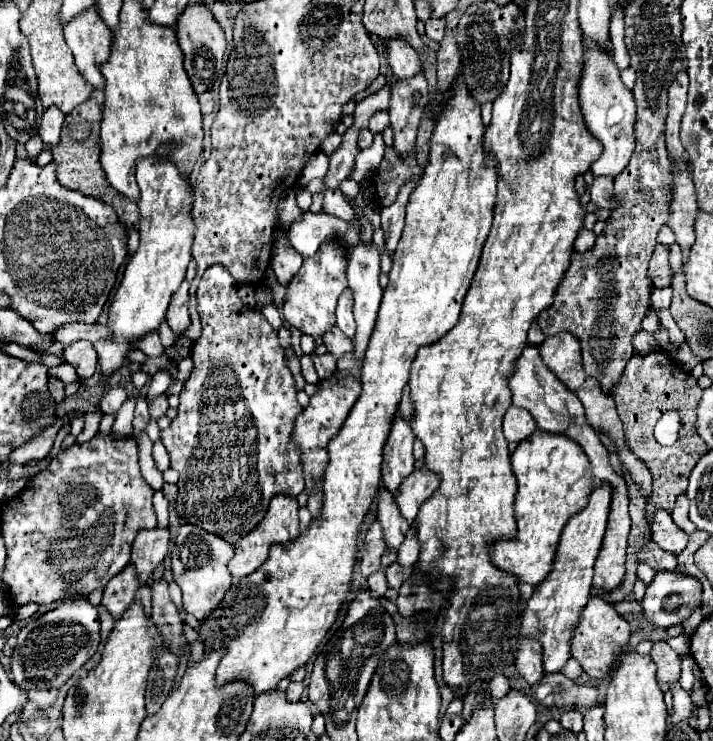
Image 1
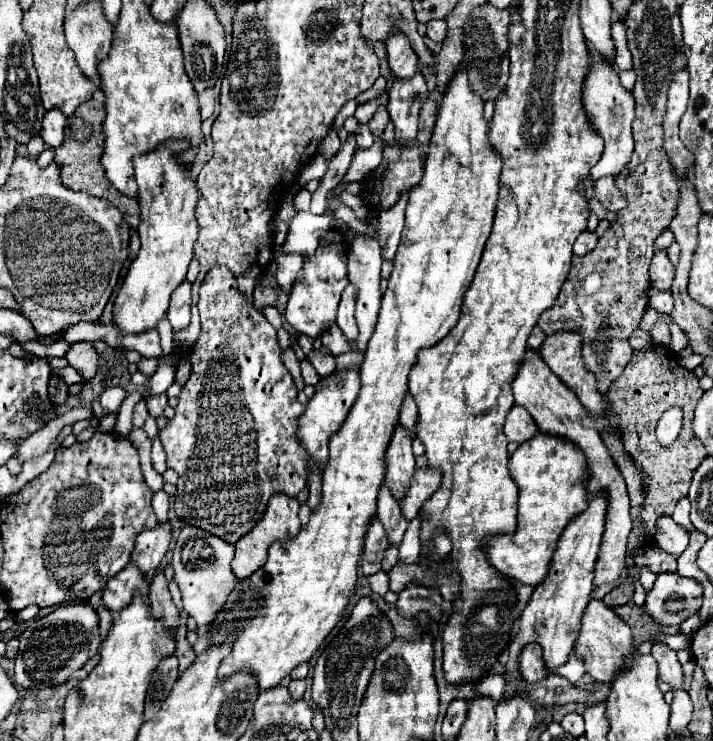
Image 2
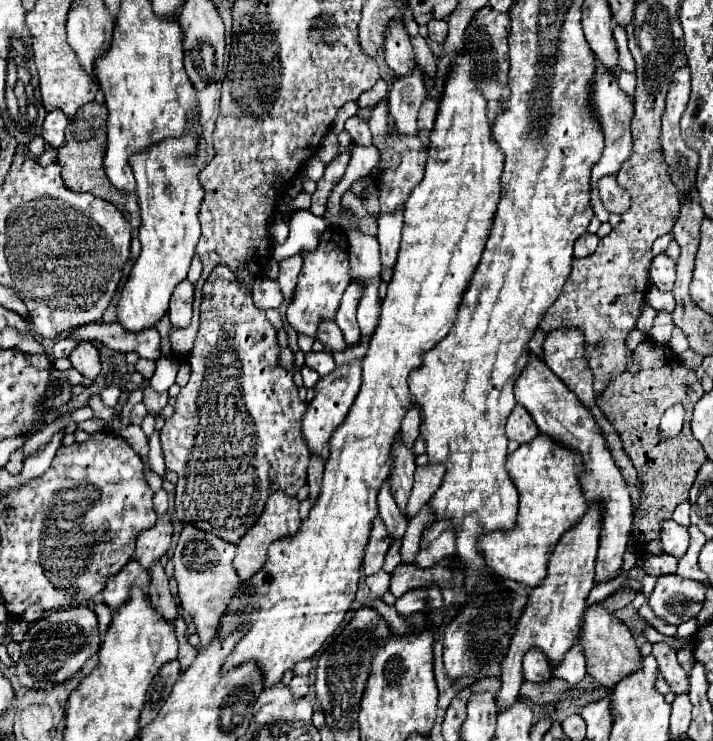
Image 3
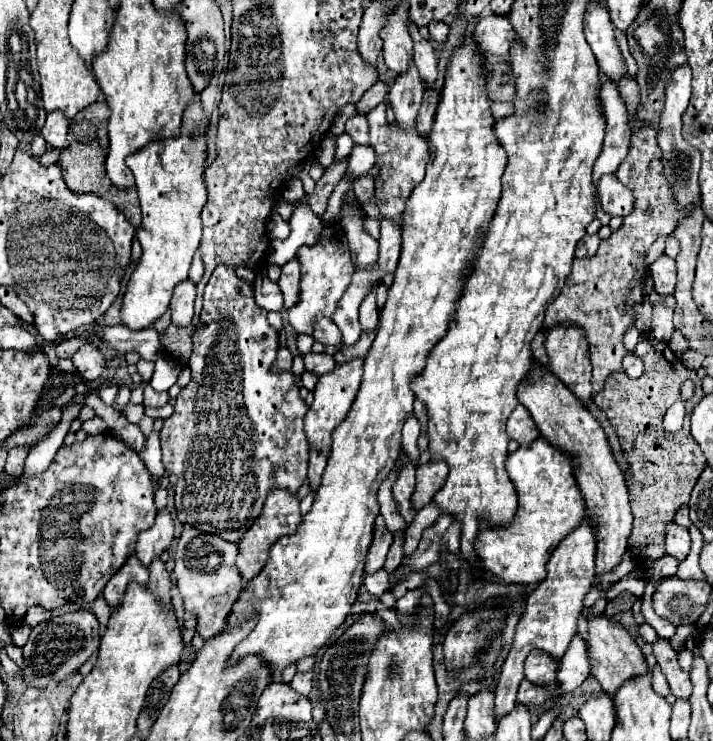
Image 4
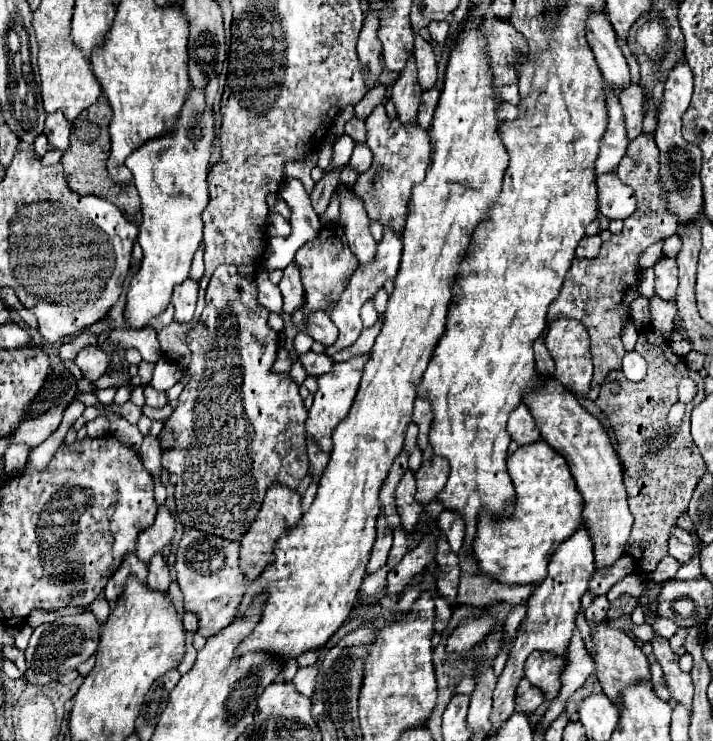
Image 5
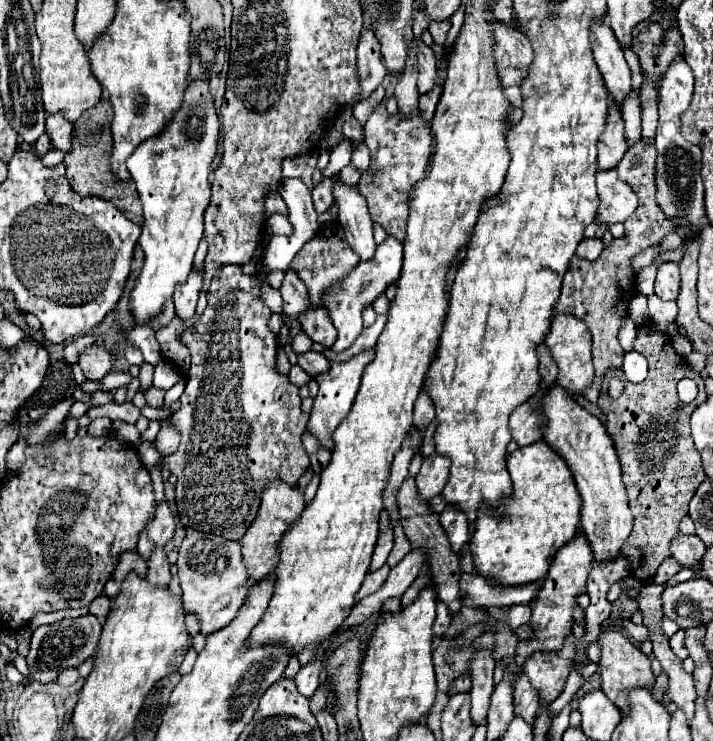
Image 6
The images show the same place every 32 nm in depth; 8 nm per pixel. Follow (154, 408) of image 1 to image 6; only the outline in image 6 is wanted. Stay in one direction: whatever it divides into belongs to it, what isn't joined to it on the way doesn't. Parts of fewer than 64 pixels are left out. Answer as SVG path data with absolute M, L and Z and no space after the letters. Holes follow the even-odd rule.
M150 386L144 396L146 396L148 406L154 406L154 408L162 408L164 406L164 390L158 390L158 388Z

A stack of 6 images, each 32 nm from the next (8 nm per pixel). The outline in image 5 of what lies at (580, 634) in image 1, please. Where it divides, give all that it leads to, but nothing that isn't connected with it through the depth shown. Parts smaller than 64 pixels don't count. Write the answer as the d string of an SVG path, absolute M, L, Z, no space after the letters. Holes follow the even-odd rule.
M600 620L592 626L592 644L594 644L594 654L592 660L596 664L594 674L600 680L602 692L612 700L618 702L618 694L624 686L630 686L632 682L638 680L650 680L650 664L648 658L644 656L644 652L634 644L634 640L622 632L622 630L612 630L608 620Z

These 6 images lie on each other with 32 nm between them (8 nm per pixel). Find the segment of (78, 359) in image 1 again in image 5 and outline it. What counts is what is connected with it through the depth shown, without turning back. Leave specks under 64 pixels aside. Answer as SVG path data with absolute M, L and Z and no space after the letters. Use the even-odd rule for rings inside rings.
M98 344L94 346L84 346L78 356L74 358L76 366L82 370L82 376L90 382L98 380L106 368L108 368L108 356L102 352L102 348Z

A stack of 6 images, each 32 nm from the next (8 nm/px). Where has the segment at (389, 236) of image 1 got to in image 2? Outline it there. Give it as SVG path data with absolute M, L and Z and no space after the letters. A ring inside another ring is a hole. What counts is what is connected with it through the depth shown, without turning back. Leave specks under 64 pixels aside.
M406 190L400 200L388 208L388 210L382 210L378 214L378 232L380 232L380 244L382 244L382 258L386 260L392 260L394 254L396 254L396 248L400 244L400 234L402 234L402 228L404 228L404 208L408 204L408 192Z

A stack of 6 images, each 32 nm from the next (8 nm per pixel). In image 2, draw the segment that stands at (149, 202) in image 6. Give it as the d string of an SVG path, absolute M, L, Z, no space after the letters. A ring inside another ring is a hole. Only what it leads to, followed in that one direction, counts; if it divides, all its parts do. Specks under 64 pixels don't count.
M164 142L156 152L134 158L134 176L138 182L140 204L140 252L132 260L126 278L118 290L112 324L122 336L142 334L158 326L164 318L170 302L170 294L186 278L190 260L194 258L192 246L196 242L198 226L194 218L194 206L198 198L196 182L174 154L188 148L188 142Z

